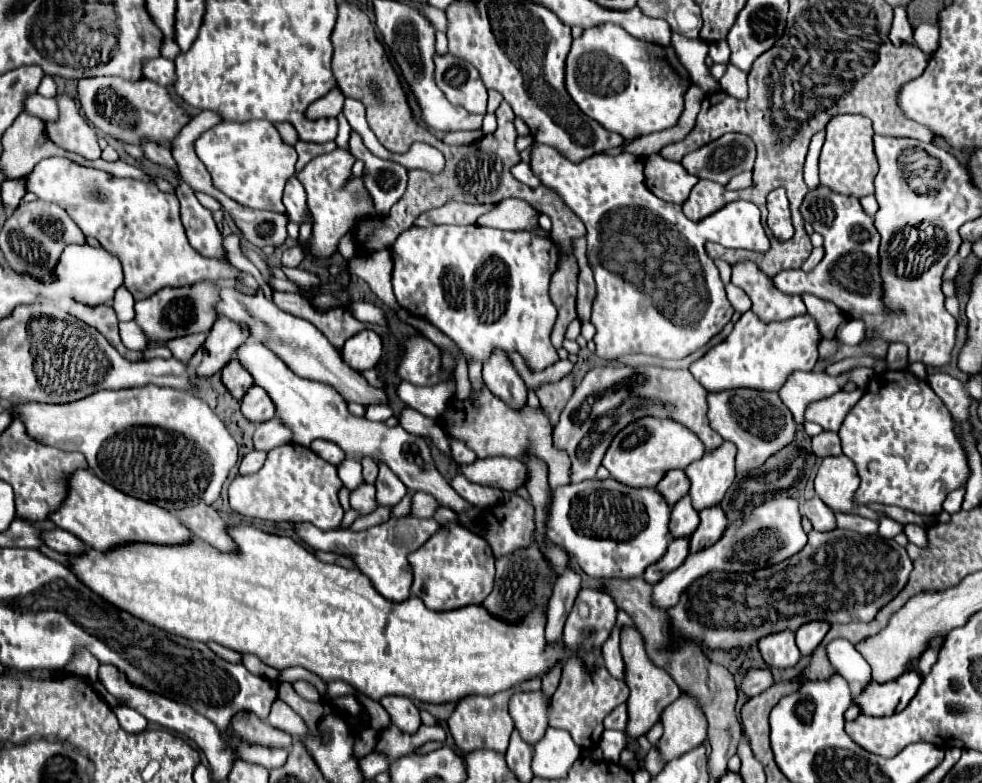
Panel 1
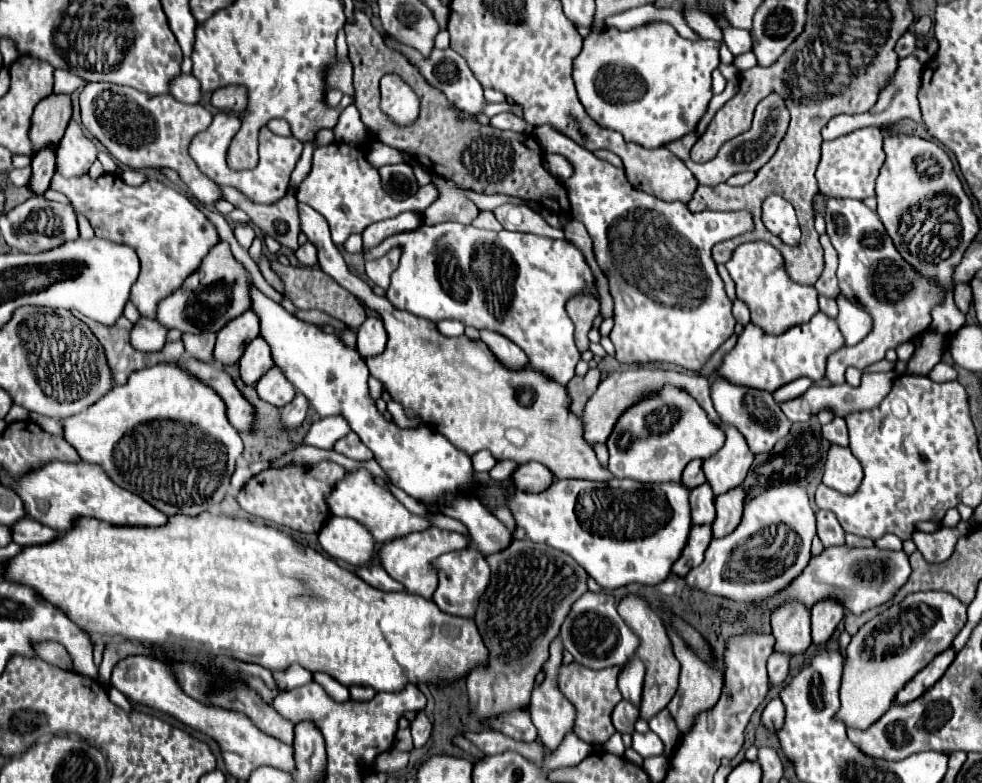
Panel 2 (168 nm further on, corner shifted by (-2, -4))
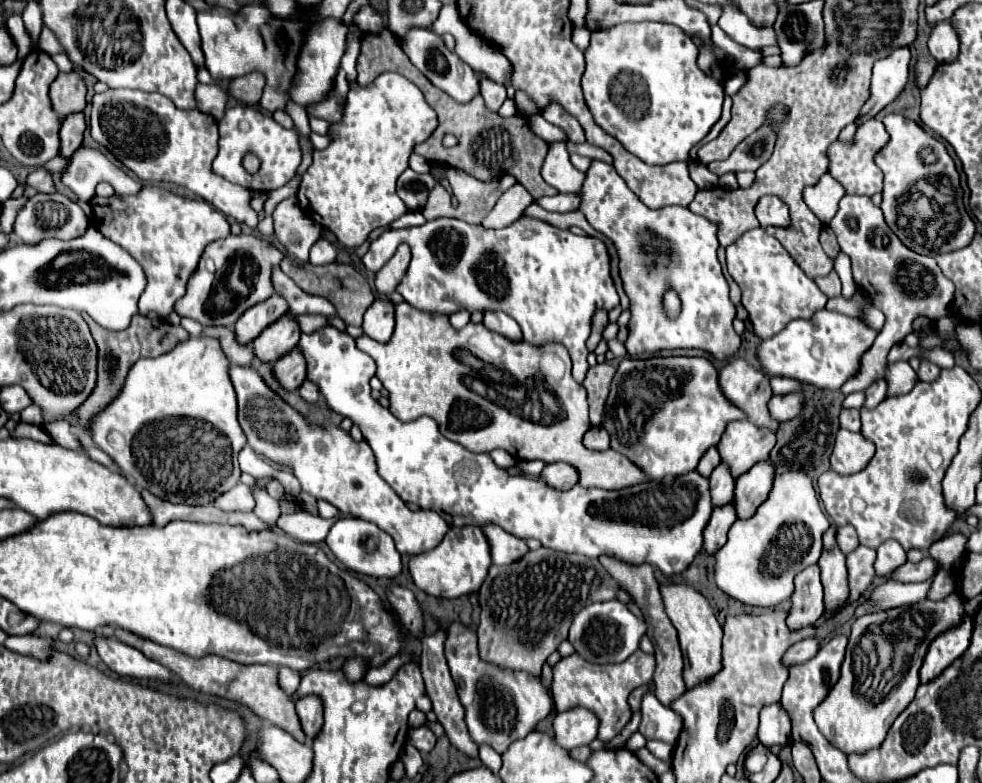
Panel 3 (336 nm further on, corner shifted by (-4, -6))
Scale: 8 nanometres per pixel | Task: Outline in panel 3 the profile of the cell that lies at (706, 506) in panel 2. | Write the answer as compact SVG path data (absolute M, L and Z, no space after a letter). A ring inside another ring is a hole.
M721 463L711 473L711 497L715 499L715 505L725 505L733 499L735 491L735 477L731 475L731 469L727 463Z

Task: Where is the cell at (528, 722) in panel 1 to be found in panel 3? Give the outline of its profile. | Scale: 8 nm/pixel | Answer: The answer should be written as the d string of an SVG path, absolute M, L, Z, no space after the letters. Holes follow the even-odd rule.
M577 707L565 713L557 713L553 721L553 729L557 743L565 749L573 749L573 747L589 745L593 739L597 739L599 719L595 713Z

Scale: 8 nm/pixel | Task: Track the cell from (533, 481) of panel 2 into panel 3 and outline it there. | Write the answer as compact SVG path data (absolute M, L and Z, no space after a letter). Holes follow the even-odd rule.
M549 463L541 473L541 479L559 491L567 491L579 483L579 471L569 463Z

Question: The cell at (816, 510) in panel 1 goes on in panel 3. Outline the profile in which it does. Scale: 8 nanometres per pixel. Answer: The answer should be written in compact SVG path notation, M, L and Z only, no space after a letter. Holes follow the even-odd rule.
M837 527L837 531L839 531L837 543L839 543L839 547L845 555L859 547L859 539L857 539L857 533L855 533L853 527Z

